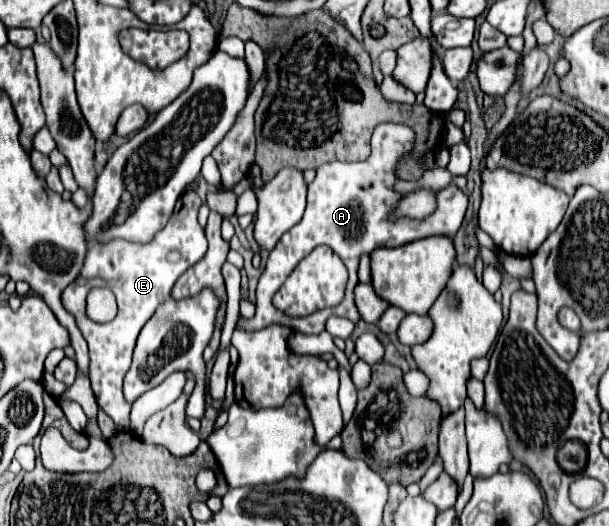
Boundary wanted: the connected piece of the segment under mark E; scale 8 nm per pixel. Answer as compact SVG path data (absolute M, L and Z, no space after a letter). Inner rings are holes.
M186 191L170 221L156 237L148 243L130 243L124 239L114 239L110 243L90 243L82 273L72 281L64 293L62 303L70 313L74 313L78 327L88 343L90 353L90 381L96 395L98 407L116 423L120 431L130 431L130 409L132 405L122 395L122 379L130 369L132 351L142 325L152 317L154 309L170 297L174 281L196 261L200 261L208 249L204 229L200 227L196 215L202 201L194 191ZM92 287L108 287L118 299L118 315L110 323L94 323L86 317L86 295Z

